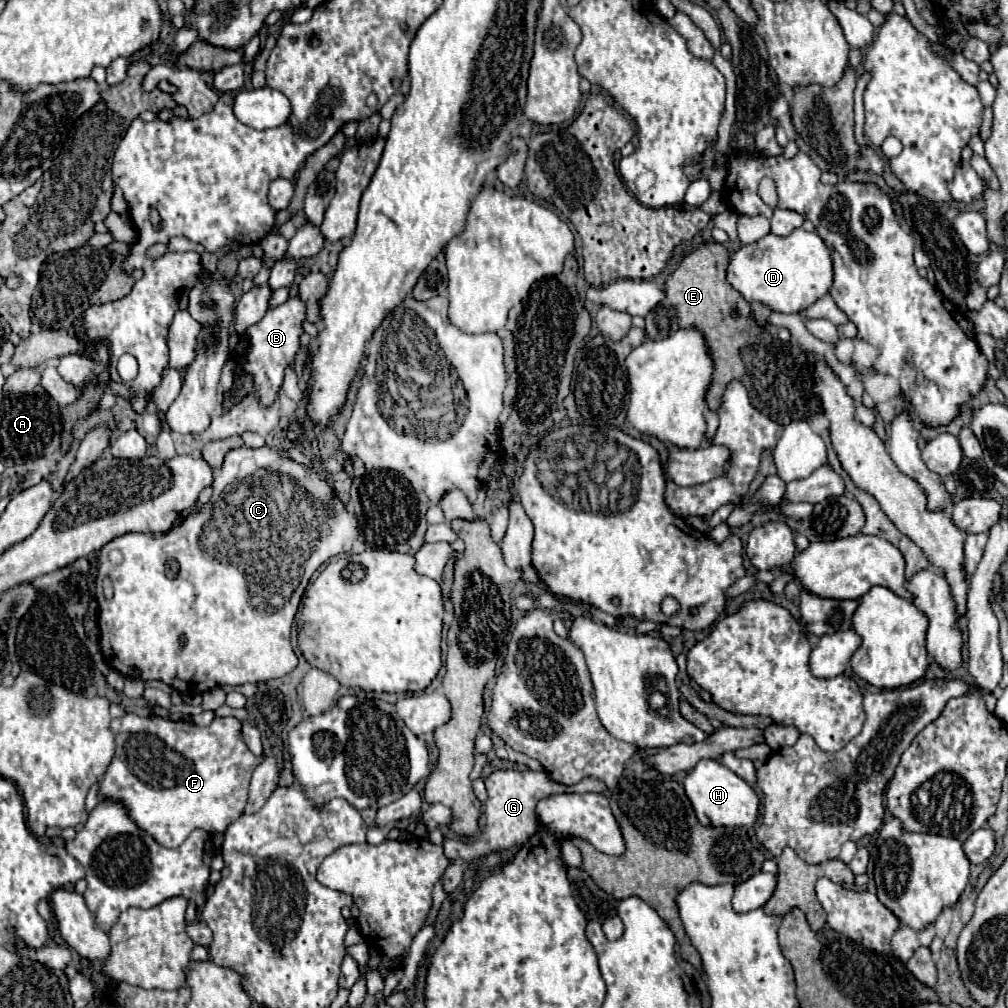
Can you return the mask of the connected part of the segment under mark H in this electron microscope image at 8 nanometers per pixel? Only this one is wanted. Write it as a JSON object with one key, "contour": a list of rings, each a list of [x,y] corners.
{"contour":[[[700,760],[684,778],[684,790],[694,806],[696,818],[704,826],[752,826],[756,822],[760,800],[754,788],[718,760]]]}

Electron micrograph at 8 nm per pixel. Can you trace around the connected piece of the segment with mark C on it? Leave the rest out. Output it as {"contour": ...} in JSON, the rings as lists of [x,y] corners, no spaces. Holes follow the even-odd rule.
{"contour":[[[246,446],[230,450],[224,458],[224,464],[216,472],[214,494],[212,494],[210,502],[204,504],[196,514],[192,512],[178,526],[173,526],[167,533],[158,534],[158,536],[154,536],[154,534],[124,534],[124,536],[118,536],[98,552],[102,564],[100,564],[100,570],[96,574],[96,598],[98,598],[98,606],[100,606],[98,626],[100,626],[102,654],[124,676],[138,678],[138,680],[160,680],[181,694],[196,694],[196,692],[188,692],[192,686],[198,688],[198,694],[201,694],[210,690],[210,688],[226,686],[226,684],[228,686],[240,686],[240,684],[246,684],[246,682],[256,684],[256,682],[266,682],[270,678],[282,678],[298,666],[298,658],[296,658],[296,654],[292,650],[292,644],[290,644],[290,630],[292,630],[294,614],[300,606],[300,600],[302,600],[302,594],[308,586],[310,576],[330,556],[348,552],[352,548],[352,542],[356,540],[356,536],[358,536],[356,516],[348,514],[346,506],[338,500],[338,496],[334,496],[334,490],[316,472],[308,470],[302,464],[292,462],[288,456],[284,456],[282,452],[276,452],[268,446],[256,448],[256,450],[246,448]],[[112,550],[122,552],[122,556],[124,556],[122,564],[114,566],[110,562],[108,554]],[[104,578],[112,580],[112,586],[114,586],[114,598],[112,600],[106,600],[104,594],[102,594],[102,580]]]}

